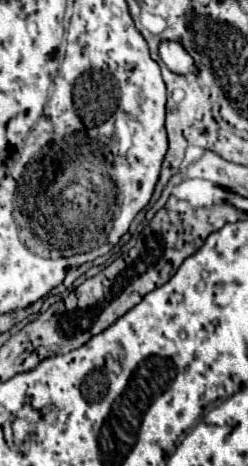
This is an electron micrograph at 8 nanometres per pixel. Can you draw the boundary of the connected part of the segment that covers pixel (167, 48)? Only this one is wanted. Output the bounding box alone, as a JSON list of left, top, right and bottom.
[159,41,197,75]

